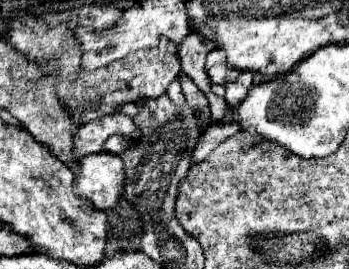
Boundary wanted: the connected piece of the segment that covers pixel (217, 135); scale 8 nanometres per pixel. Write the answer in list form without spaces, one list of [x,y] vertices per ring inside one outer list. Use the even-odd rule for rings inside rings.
[[[211,124],[207,134],[203,134],[203,142],[199,142],[199,150],[195,150],[195,164],[201,162],[203,158],[207,158],[207,154],[211,154],[211,150],[215,150],[215,146],[223,140],[227,140],[229,136],[241,132],[241,128],[237,124]]]

